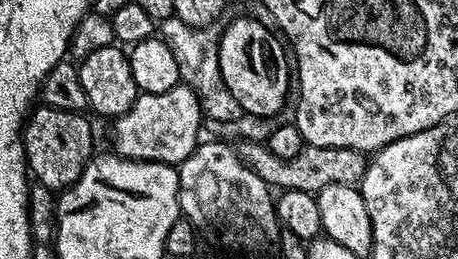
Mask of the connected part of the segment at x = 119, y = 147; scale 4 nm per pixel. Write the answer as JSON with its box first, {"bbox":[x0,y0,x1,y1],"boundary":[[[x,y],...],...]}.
{"bbox":[113,82,204,166],"boundary":[[[180,82],[172,90],[164,90],[164,94],[141,93],[138,101],[113,124],[113,151],[117,155],[129,160],[154,160],[157,164],[177,166],[184,163],[198,147],[198,131],[204,125],[204,117],[196,93]]]}

